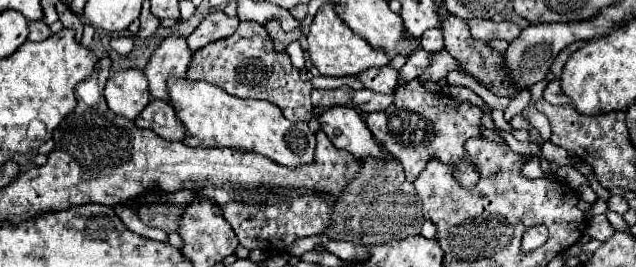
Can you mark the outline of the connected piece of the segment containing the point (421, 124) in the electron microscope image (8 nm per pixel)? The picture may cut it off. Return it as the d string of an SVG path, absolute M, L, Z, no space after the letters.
M410 81L410 85L402 85L394 93L394 101L390 107L378 113L370 113L366 117L368 129L374 137L386 147L386 151L398 159L406 171L408 181L416 181L420 171L426 167L430 157L438 157L446 165L456 165L456 181L462 187L474 185L474 165L464 149L464 143L470 137L480 137L480 117L482 109L472 103L456 101L444 93L430 93L422 83Z

